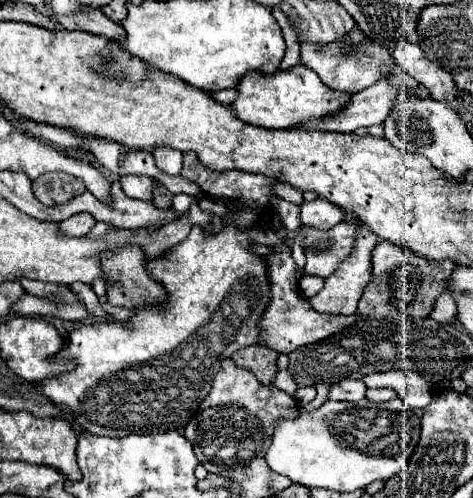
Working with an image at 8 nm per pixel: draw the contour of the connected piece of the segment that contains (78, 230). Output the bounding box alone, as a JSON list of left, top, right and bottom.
[60,213,96,237]

